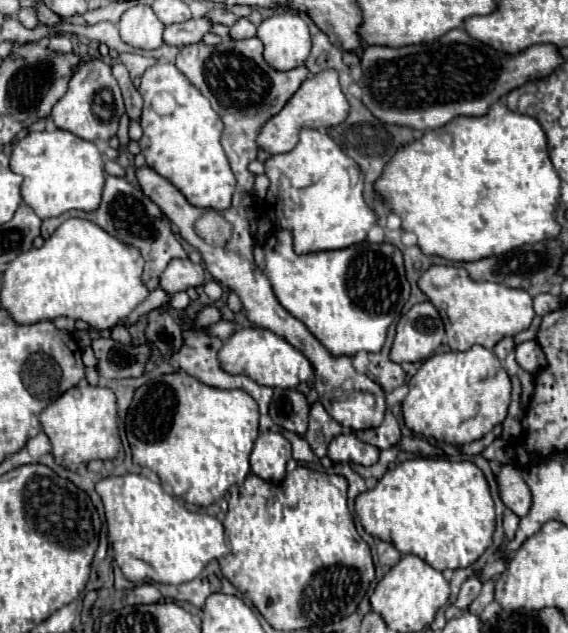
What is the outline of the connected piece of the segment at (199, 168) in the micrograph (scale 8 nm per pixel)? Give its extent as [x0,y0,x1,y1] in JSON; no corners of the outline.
[139,63,235,211]

